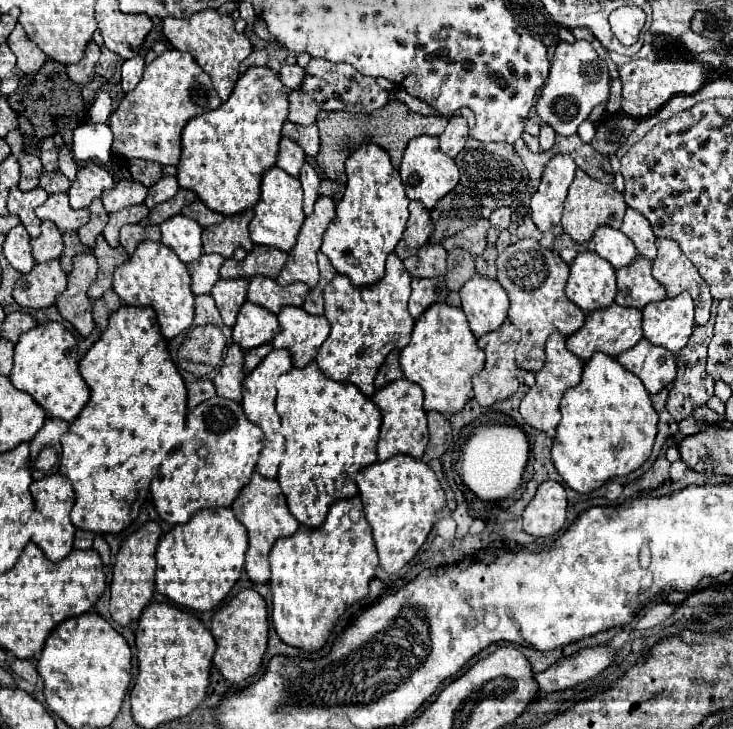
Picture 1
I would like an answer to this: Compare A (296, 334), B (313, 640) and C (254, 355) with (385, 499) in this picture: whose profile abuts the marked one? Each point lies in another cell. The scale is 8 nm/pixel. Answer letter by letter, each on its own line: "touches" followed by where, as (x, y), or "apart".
A: apart
B: touches (370, 528)
C: apart

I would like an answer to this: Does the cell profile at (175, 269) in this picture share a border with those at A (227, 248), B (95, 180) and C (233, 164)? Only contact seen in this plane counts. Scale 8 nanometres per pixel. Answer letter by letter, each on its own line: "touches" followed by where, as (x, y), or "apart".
A: apart
B: apart
C: apart

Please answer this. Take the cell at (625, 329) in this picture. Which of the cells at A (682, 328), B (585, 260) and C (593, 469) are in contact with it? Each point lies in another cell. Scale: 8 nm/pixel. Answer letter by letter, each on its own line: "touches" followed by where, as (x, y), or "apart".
A: touches (641, 324)
B: touches (600, 308)
C: touches (601, 352)

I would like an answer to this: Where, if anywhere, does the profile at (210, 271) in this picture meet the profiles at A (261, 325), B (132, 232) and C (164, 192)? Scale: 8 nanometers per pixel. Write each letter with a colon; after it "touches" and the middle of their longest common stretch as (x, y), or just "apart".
A: apart
B: apart
C: apart

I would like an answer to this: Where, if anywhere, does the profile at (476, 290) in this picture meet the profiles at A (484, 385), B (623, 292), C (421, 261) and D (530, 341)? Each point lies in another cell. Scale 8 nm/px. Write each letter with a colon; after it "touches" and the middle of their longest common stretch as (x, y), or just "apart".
A: touches (492, 330)
B: apart
C: apart
D: touches (506, 294)

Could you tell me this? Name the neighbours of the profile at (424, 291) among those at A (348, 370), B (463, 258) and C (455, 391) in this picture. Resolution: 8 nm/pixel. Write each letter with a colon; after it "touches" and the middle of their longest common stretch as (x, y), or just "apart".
A: touches (408, 299)
B: touches (445, 284)
C: touches (429, 306)

